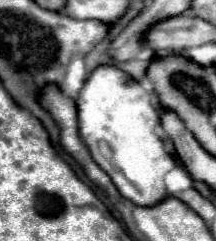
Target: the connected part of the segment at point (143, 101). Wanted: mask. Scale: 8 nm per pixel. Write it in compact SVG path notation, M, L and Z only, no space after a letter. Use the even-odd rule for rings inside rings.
M115 64L97 66L85 80L75 106L79 120L79 134L91 158L109 174L123 198L131 200L135 206L155 206L163 202L169 192L165 188L165 174L175 168L173 156L167 152L165 142L157 134L159 114L153 96L143 90L143 86L131 78L125 70ZM107 142L111 154L105 156L99 144Z

